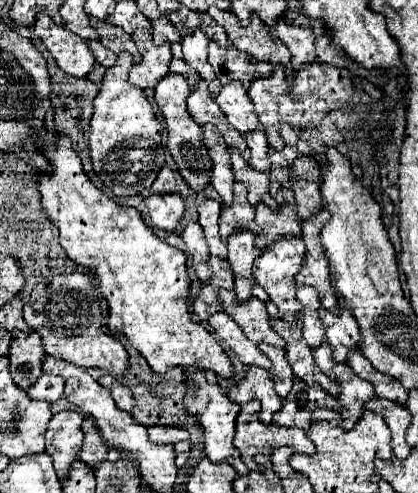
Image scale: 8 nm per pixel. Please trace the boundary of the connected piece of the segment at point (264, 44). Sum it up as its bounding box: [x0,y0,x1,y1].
[207,7,289,65]

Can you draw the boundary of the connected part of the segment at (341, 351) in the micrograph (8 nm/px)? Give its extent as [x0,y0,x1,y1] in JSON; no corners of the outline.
[319,309,361,363]

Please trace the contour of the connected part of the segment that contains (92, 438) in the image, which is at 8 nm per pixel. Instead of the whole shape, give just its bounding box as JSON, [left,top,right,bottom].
[79,419,111,469]

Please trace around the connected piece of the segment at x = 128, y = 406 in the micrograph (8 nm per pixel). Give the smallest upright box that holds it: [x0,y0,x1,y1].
[109,381,135,411]

